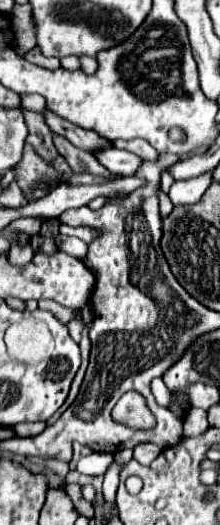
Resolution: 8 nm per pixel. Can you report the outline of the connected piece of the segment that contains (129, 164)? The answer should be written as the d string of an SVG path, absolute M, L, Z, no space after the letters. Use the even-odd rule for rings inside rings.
M115 146L105 148L105 152L95 152L95 158L109 168L109 172L119 174L119 176L133 176L133 172L137 172L141 158L127 152L127 150L119 150Z

